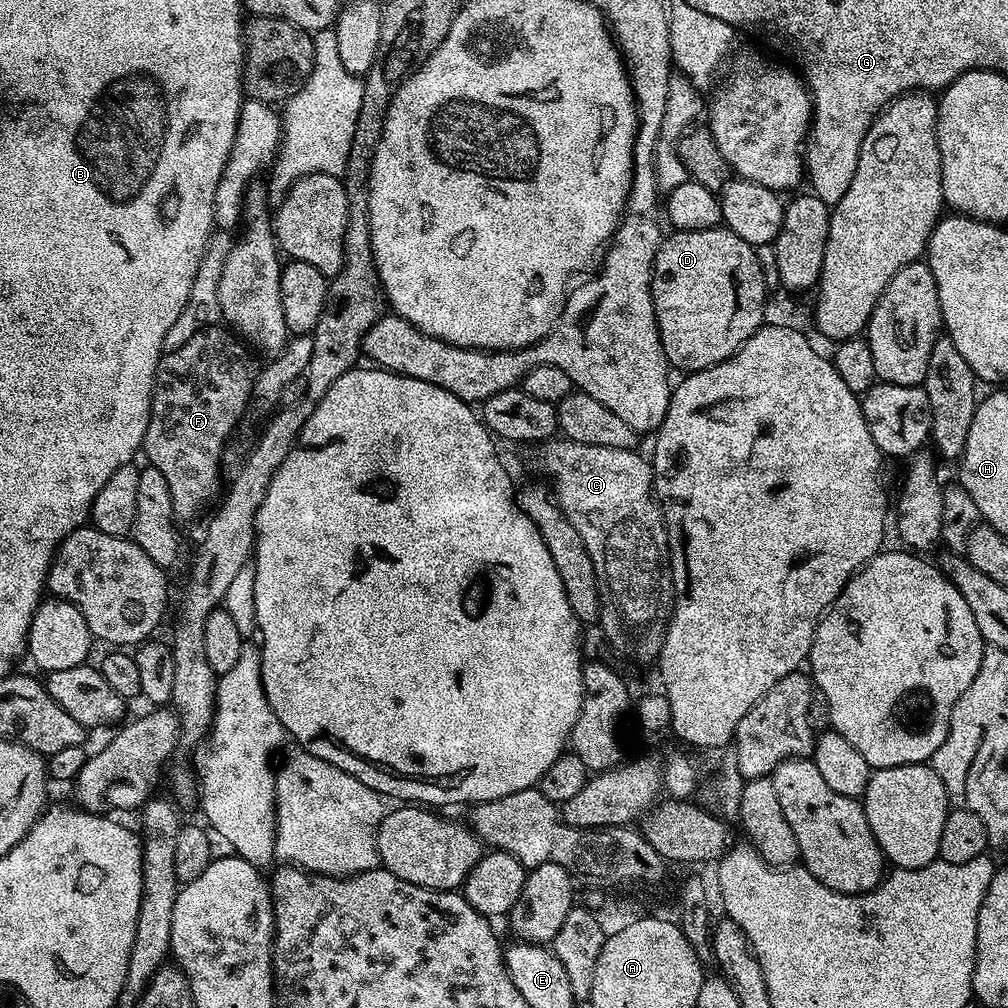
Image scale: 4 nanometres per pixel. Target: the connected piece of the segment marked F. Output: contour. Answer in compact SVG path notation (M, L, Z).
M209 326L196 332L190 342L178 346L172 352L164 352L156 367L150 422L146 426L142 452L148 455L147 463L160 470L166 478L170 486L173 514L181 521L190 519L211 498L220 480L220 455L224 452L224 443L231 438L248 403L253 403L258 368L252 365L248 355L249 349L227 327Z

